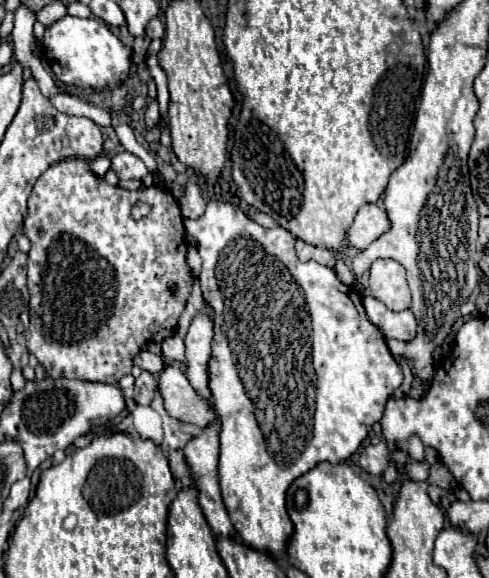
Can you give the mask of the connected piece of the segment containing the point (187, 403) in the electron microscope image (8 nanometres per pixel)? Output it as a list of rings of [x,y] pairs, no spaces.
[[[170,365],[162,371],[158,377],[158,389],[164,397],[168,415],[174,419],[198,425],[202,429],[218,419],[212,401],[200,397],[198,391],[190,385],[186,373],[176,365]]]

